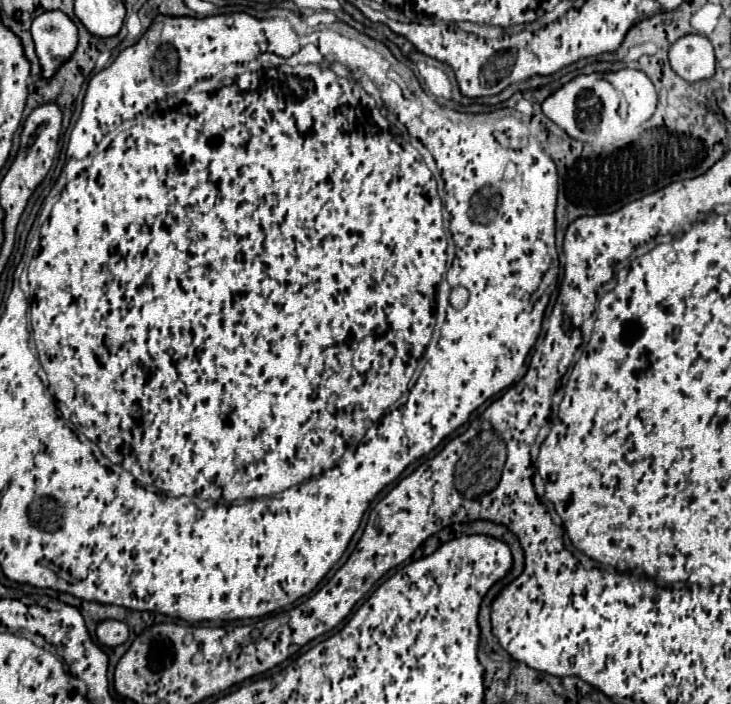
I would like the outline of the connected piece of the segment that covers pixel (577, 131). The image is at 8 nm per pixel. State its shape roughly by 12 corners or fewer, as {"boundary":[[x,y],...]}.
{"boundary":[[643,72],[577,76],[543,102],[569,138],[633,144],[657,92]]}

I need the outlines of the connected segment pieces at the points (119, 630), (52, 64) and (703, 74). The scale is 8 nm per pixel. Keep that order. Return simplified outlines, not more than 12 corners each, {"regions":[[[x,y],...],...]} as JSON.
{"regions":[[[105,620],[97,638],[105,646],[119,646],[129,638],[125,622]],[[59,10],[31,24],[43,78],[77,48],[77,26]],[[687,34],[669,48],[687,82],[715,74],[711,42]]]}

